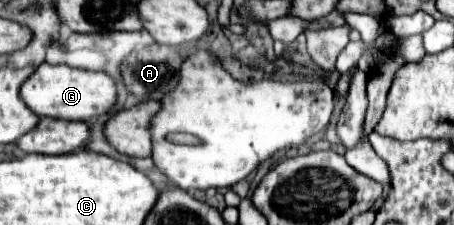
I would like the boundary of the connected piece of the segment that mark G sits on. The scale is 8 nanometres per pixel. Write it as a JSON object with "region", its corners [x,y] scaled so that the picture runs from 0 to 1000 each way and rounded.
{"region":[[[93,280],[75,333],[48,378],[48,440],[57,440],[57,467],[88,520],[115,520],[115,529],[163,529],[163,538],[207,538],[220,511],[238,511],[251,467],[260,458],[260,404],[256,369],[233,324],[211,316],[181,316],[159,307],[141,280],[115,289]]]}

